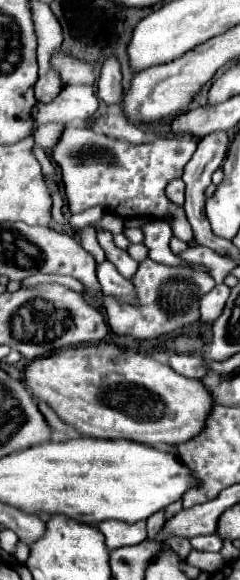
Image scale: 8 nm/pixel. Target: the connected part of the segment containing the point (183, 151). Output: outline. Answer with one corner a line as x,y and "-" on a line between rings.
66,127
64,135
58,143
58,147
52,151
52,159
60,165
62,169
62,181
64,181
64,191
66,191
66,201
68,209
72,213
84,211
94,205
102,205
114,215
122,219
134,219
134,217
164,217
164,215
174,215
170,221
170,227
174,231
174,237
192,243
194,233
192,227
186,219
184,207
172,203
166,195
164,189
170,179
176,179
182,175
184,165
190,161
192,153
196,151
196,139
194,137
172,137
172,139
154,139
152,143
146,145
132,145
126,141
118,141
112,137
106,137
104,133
92,131
92,129
78,129
78,127

